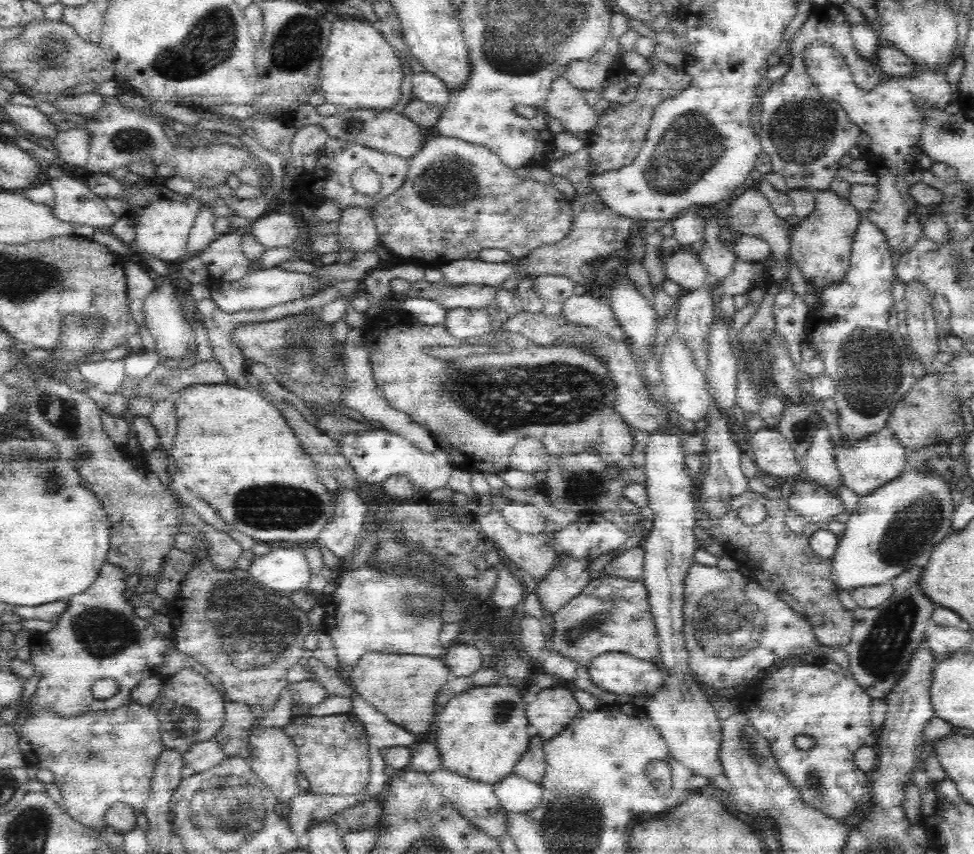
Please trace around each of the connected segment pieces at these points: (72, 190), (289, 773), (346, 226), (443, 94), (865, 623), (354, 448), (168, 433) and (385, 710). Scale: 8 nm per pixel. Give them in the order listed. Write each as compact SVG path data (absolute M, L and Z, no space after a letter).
M62 176L50 180L50 186L56 194L50 207L62 222L109 231L118 220L105 205L104 199L94 195L86 184Z
M259 723L251 729L249 737L251 758L248 758L247 763L270 792L276 795L277 802L283 802L286 805L300 793L297 785L298 751L292 742L293 739L289 738L284 727L263 728Z
M348 207L339 217L338 241L342 260L374 252L379 239L372 207Z
M420 69L415 71L412 77L412 96L426 103L427 106L444 108L450 98L450 91L442 80L432 73Z
M912 566L893 578L892 597L880 607L857 607L852 611L855 621L853 634L850 642L840 650L846 653L850 661L853 677L873 700L886 698L905 669L908 669L937 607L920 589L919 580L924 569L925 566Z
M370 429L365 433L351 432L336 441L339 453L348 461L360 480L373 484L375 487L394 475L408 475L412 483L422 490L432 491L448 487L448 480L454 466L451 464L449 454L442 448L432 454L422 452L399 434L386 429Z
M182 392L172 394L168 399L158 400L153 406L152 413L149 414L149 421L152 423L153 429L158 433L159 443L157 448L166 450L170 456L172 450L172 442L176 436L176 424L178 424L175 415L175 402L180 398Z
M374 652L364 654L359 664L347 670L345 674L360 698L413 736L422 736L435 729L436 697L446 681L452 678L451 672L440 658Z

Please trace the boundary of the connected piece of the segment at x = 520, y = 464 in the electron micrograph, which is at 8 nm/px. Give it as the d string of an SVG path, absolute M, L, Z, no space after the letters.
M530 437L521 438L512 449L508 468L528 473L548 471L552 469L550 454L548 454L542 442Z

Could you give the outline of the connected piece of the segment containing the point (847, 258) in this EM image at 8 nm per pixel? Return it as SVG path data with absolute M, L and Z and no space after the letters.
M830 190L815 192L814 210L791 228L789 237L791 260L808 280L807 284L813 284L822 291L826 286L844 280L851 262L853 238L862 215L851 205L849 198L842 199Z

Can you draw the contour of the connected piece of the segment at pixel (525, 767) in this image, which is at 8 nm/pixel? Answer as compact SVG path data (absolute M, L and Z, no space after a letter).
M536 734L532 735L528 750L520 757L514 767L513 774L539 783L545 775L546 757L543 743L545 741Z

